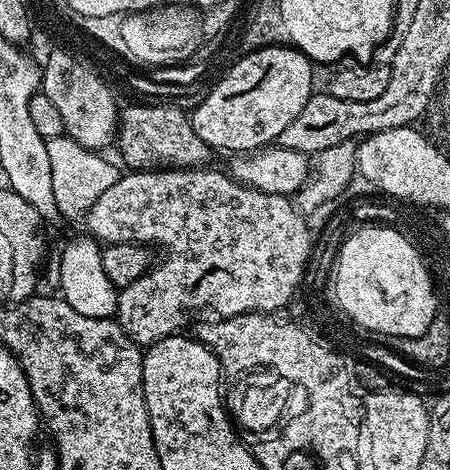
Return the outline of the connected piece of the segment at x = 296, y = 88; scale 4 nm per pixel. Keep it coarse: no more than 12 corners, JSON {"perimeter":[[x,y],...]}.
{"perimeter":[[291,46],[236,59],[190,111],[215,152],[272,145],[313,93]]}

